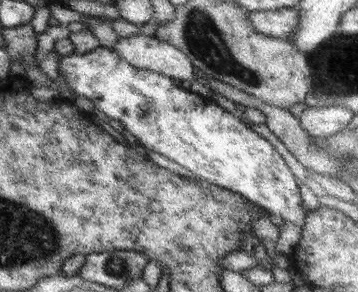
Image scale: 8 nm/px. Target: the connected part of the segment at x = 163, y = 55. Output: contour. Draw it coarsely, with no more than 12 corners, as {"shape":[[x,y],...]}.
{"shape":[[155,36],[119,37],[109,50],[137,68],[195,80],[194,66]]}

